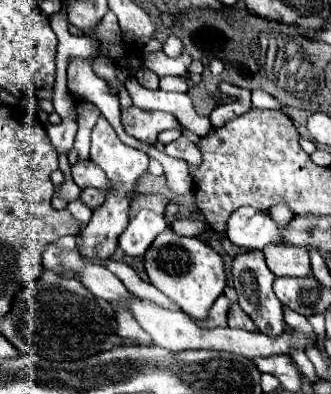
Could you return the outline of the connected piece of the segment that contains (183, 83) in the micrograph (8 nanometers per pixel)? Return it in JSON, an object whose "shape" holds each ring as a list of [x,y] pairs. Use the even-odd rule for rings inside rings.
{"shape":[[[166,75],[166,77],[160,77],[160,89],[186,93],[188,91],[188,81],[180,75]]]}

